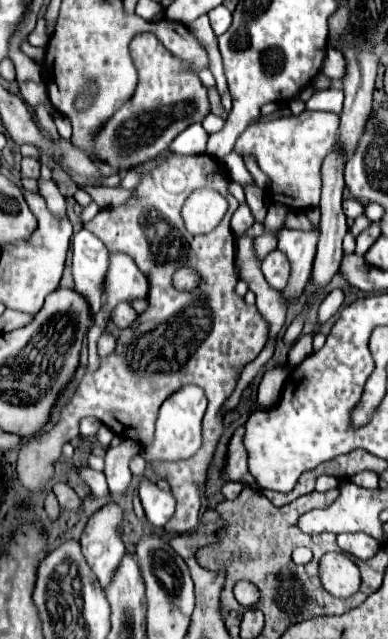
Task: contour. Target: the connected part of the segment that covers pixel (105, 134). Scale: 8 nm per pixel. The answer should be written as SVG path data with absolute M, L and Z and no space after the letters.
M140 33L130 43L130 53L138 69L134 97L114 113L96 137L96 153L114 167L132 167L166 151L170 141L188 125L202 121L210 113L204 85L192 69L174 57L152 33Z

